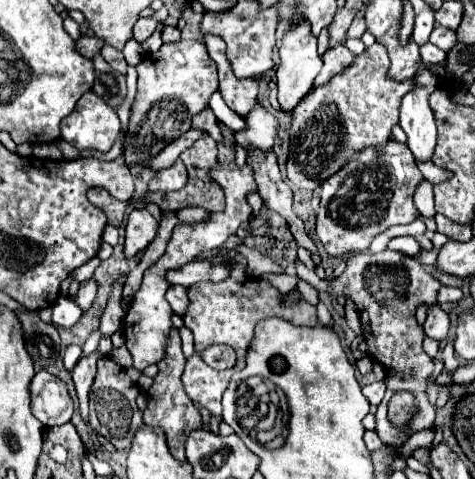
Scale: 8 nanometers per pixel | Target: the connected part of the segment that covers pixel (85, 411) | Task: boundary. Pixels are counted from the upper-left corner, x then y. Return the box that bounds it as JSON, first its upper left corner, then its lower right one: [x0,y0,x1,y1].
[73,351,103,423]

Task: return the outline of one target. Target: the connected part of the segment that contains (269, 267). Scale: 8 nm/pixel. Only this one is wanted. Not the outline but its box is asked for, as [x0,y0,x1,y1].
[237,245,281,277]

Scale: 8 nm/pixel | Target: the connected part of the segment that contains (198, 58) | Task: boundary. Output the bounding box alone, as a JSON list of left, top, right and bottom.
[125,39,217,163]

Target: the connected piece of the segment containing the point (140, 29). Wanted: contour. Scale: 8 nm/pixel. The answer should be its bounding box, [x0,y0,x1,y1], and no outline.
[133,7,167,43]

